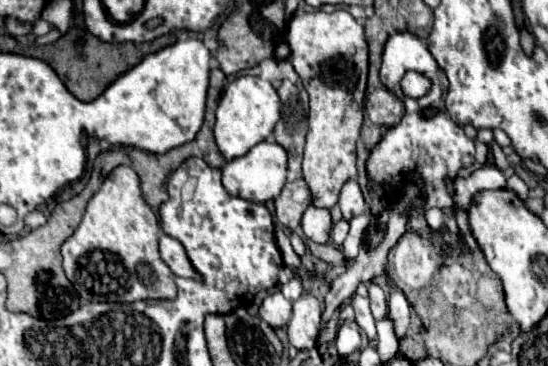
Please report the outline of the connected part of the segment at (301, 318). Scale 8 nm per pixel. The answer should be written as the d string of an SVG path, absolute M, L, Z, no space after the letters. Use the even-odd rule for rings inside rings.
M303 292L299 300L293 302L293 314L287 326L289 342L297 348L311 348L319 336L319 320L321 320L321 306L313 294Z

